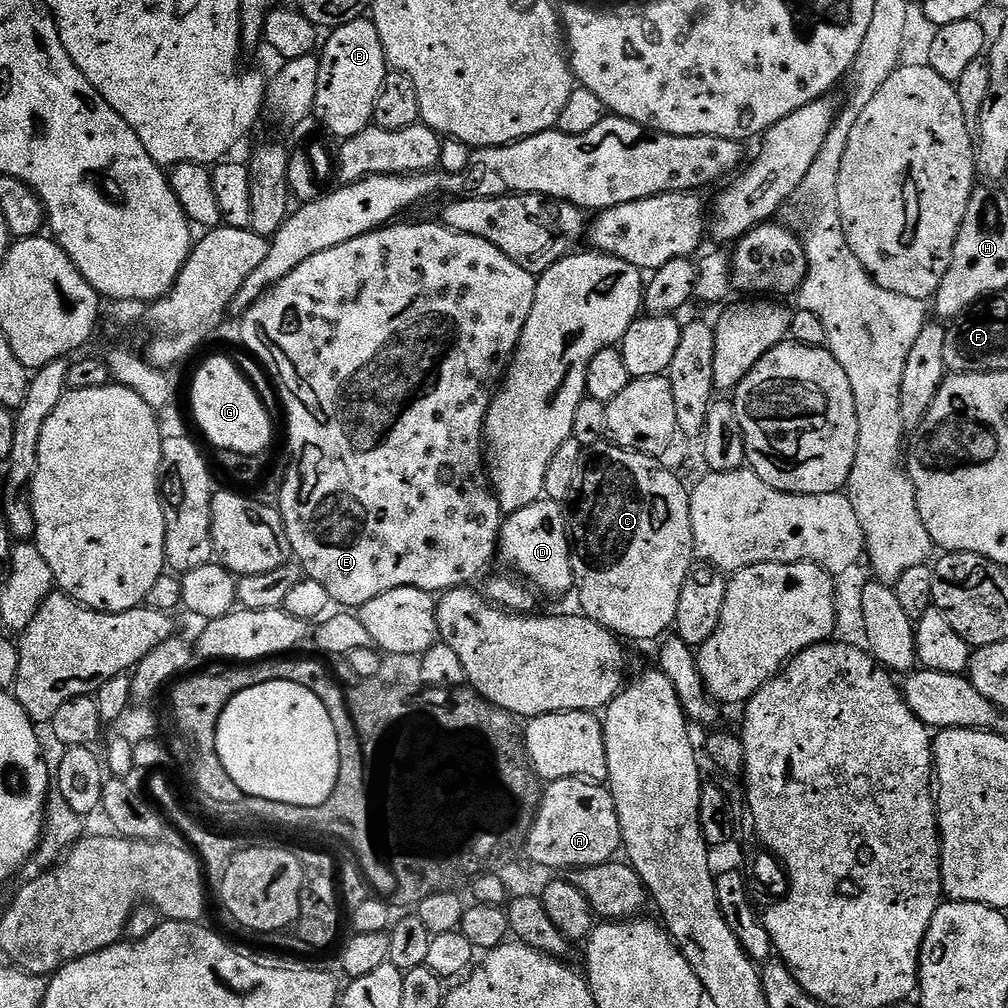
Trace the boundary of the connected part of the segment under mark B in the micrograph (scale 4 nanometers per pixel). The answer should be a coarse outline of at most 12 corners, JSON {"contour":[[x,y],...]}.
{"contour":[[370,18],[331,29],[314,116],[339,138],[372,124],[390,71]]}

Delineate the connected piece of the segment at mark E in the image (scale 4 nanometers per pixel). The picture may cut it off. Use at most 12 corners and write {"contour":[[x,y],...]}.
{"contour":[[393,222],[239,317],[329,601],[494,560],[537,277]]}

